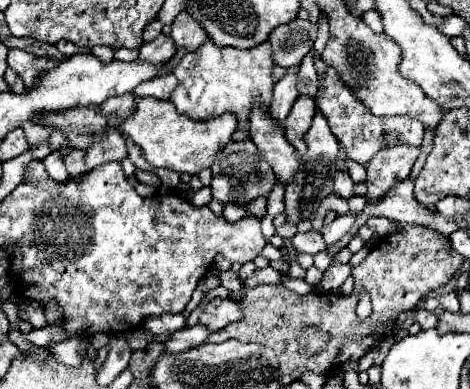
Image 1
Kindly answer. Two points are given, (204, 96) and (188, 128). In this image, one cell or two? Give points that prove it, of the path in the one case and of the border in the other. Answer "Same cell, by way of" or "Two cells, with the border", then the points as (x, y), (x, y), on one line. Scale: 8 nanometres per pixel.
Two cells, with the border (171, 100), (176, 106), (178, 113), (183, 113), (185, 116), (195, 120), (207, 121), (209, 118), (221, 117), (226, 113), (231, 113), (237, 120)

